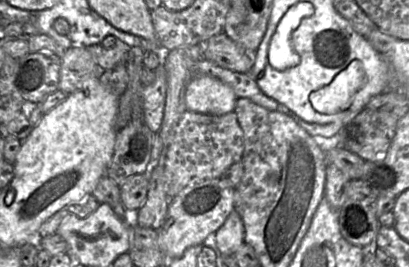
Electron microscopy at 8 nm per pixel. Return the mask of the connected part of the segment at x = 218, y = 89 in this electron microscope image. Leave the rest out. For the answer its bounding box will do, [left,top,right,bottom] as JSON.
[185,75,236,115]

